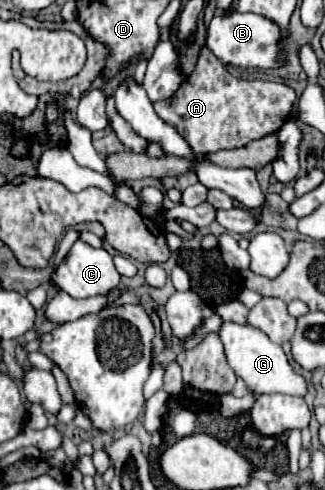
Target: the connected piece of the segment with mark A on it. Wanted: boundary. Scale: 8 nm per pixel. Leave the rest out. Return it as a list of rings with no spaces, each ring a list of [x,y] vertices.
[[[205,47],[195,71],[165,101],[153,103],[155,113],[189,143],[193,153],[213,153],[219,149],[243,147],[249,141],[275,133],[289,117],[295,93],[285,83],[245,81],[233,77],[221,61]]]

